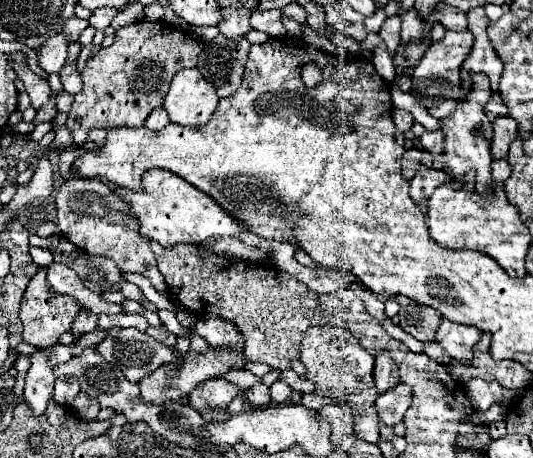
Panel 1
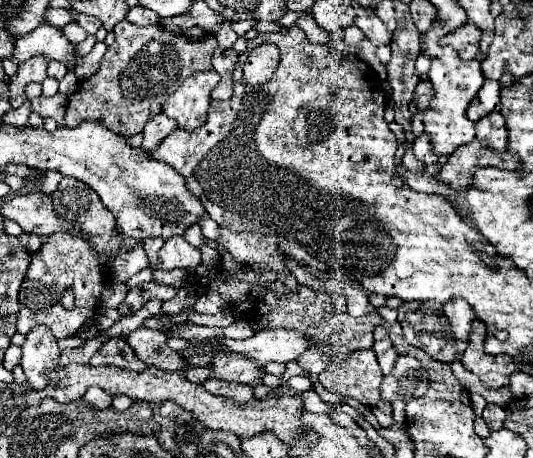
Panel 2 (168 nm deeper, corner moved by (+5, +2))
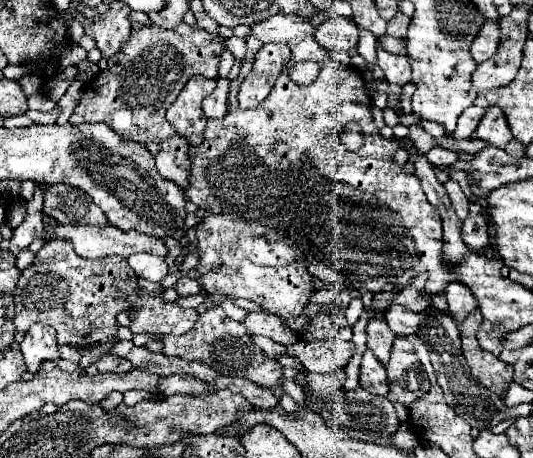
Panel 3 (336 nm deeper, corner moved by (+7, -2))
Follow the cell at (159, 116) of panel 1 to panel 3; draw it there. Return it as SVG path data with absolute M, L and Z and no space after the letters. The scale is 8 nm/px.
M173 134L167 140L163 140L159 154L155 156L155 166L157 172L179 184L181 188L187 188L187 178L189 178L189 162L187 162L187 148L189 142L181 134Z

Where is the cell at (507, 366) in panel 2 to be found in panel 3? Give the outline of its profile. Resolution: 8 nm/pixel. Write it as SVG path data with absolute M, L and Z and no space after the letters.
M473 310L465 318L463 326L459 326L463 356L471 368L471 374L483 386L487 386L495 394L507 392L509 384L513 382L513 368L505 362L499 362L499 358L495 358L491 352L485 352L479 348L479 342L477 342L479 326L481 326L479 310Z

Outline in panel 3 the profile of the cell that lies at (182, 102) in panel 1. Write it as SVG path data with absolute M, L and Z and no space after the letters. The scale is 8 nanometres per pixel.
M193 76L167 110L167 120L175 126L179 134L183 134L183 138L187 138L189 144L203 142L205 114L201 110L201 102L213 90L215 80L209 80L205 76Z

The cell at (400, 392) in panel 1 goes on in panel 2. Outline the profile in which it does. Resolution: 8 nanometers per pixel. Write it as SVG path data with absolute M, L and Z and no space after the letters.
M397 356L395 368L383 378L381 398L387 402L411 400L425 394L429 384L429 372L415 356Z

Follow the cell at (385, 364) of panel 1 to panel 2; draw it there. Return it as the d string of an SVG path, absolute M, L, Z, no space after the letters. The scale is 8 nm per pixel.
M383 326L373 328L373 338L375 338L373 350L377 354L379 366L381 366L383 374L389 374L389 370L393 370L393 364L395 364L395 358L397 358L397 350L395 350L391 338L389 338L387 328L383 328Z

